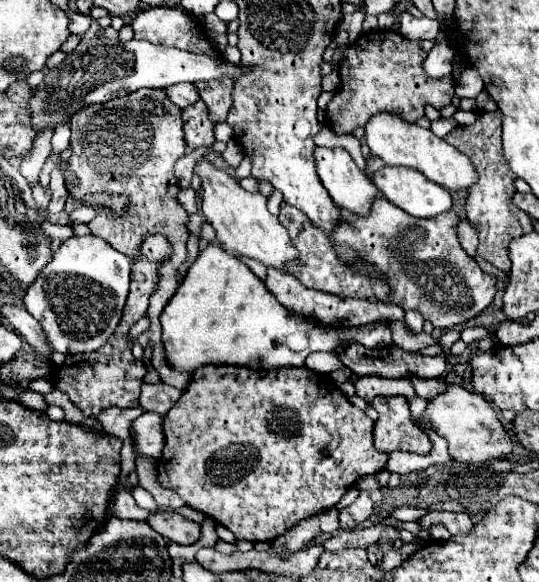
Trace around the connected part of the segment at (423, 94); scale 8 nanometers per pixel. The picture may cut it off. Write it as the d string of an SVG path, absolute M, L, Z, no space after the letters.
M375 30L365 34L355 46L343 48L339 62L341 90L337 90L327 104L329 122L337 132L353 132L357 126L383 110L393 110L407 122L415 122L423 116L423 108L431 104L441 110L451 104L455 94L455 81L450 75L448 80L429 80L421 72L421 60L427 52L421 50L419 40L407 40L393 30Z

